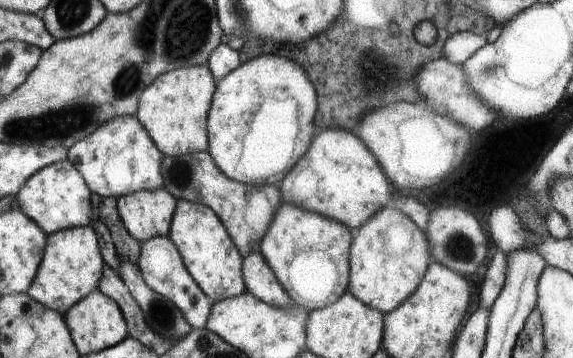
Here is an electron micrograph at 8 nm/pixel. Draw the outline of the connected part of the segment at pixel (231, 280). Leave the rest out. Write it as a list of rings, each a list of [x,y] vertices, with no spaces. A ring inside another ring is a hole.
[[[179,200],[169,237],[180,251],[185,268],[213,303],[236,297],[246,291],[242,275],[243,257],[219,217],[208,206]]]

